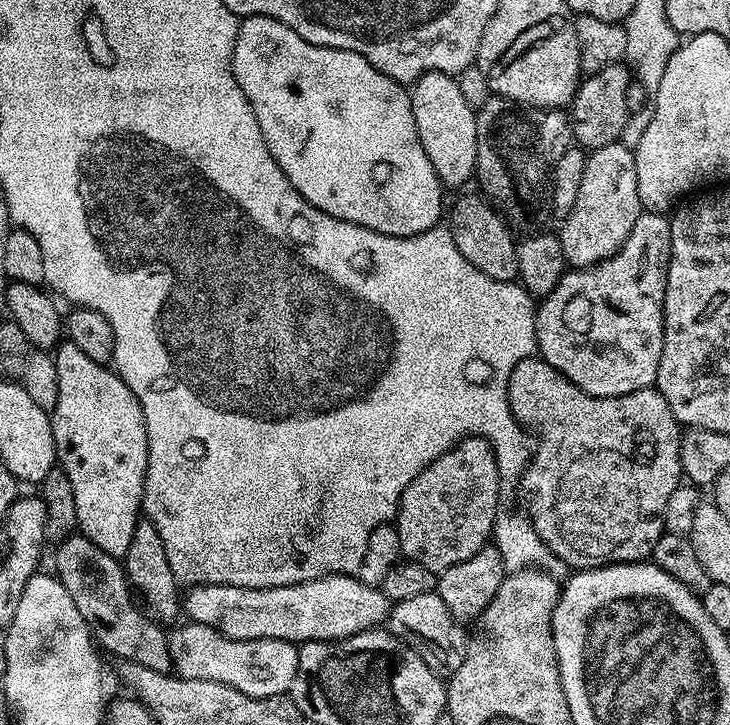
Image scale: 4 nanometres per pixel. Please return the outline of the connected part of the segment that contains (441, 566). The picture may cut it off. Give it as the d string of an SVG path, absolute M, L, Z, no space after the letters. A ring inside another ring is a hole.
M480 436L464 437L433 464L427 464L418 478L406 486L400 499L400 509L396 511L394 527L400 539L403 559L418 562L418 566L426 566L434 574L439 574L450 566L458 566L458 562L466 562L466 558L474 558L474 554L478 554L478 550L485 548L493 539L496 518L502 508L500 487L502 481L498 474L496 455L488 441Z

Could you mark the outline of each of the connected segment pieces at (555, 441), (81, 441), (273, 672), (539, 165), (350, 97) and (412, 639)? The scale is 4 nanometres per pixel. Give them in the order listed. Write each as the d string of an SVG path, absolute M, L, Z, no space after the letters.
M533 354L522 358L514 370L510 370L510 382L508 383L508 401L514 418L519 422L521 428L529 433L536 432L540 441L535 441L534 451L528 461L528 467L524 469L524 475L518 481L520 492L524 495L523 511L532 521L534 530L544 540L544 545L552 551L553 557L564 564L569 564L569 569L583 570L586 568L604 568L608 564L634 564L644 562L651 557L658 538L663 536L664 515L666 514L666 502L670 494L682 482L680 471L680 438L682 425L676 421L666 398L657 392L655 387L634 390L630 394L621 396L591 396L582 391L574 382L570 382L554 366L550 366L539 355Z
M61 342L54 349L58 402L51 410L58 466L74 486L78 528L106 554L123 558L134 526L142 518L148 465L148 431L138 398L111 367L86 358L78 346Z
M191 622L169 631L167 637L175 675L184 680L222 682L250 698L285 695L298 670L298 648L288 640L235 640L210 626Z
M489 95L488 100L476 113L478 126L478 154L476 155L475 179L480 180L479 191L499 211L513 229L532 234L543 229L552 216L552 175L558 158L566 154L573 143L572 121L569 113L555 108L525 108L503 96Z
M245 16L240 20L240 29L238 38L234 42L234 54L232 55L232 73L242 86L242 94L250 102L254 110L254 118L258 118L258 126L262 130L262 138L282 174L290 178L290 186L306 198L318 210L330 214L339 220L354 222L358 226L366 226L366 230L374 230L378 234L387 236L417 236L426 230L437 227L441 223L440 211L445 211L446 200L444 204L445 189L440 183L438 174L434 174L434 166L430 166L430 158L426 158L426 150L422 150L422 142L418 138L418 130L414 126L414 114L412 113L412 97L409 89L405 85L399 84L396 80L391 80L386 74L382 74L362 54L354 54L350 50L341 48L327 48L306 42L290 26L278 22L274 18L265 16Z
M433 590L414 594L414 598L402 598L391 605L386 621L387 631L400 637L408 647L430 666L440 677L447 678L462 666L462 658L466 658L469 637L464 636L465 625L450 614L446 602L442 602L439 592Z

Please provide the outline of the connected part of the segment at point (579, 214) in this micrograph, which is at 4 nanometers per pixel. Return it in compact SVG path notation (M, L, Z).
M623 142L595 149L588 156L586 170L582 170L582 186L574 210L563 217L561 224L564 225L558 229L565 261L572 268L601 264L630 238L630 230L634 230L634 222L638 222L641 211L635 151Z

